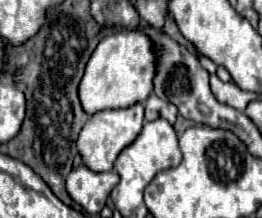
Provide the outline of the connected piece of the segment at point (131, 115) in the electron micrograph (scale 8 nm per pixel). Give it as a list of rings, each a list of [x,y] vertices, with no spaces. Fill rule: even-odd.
[[[139,103],[127,109],[111,109],[91,115],[77,139],[77,151],[83,159],[83,165],[91,167],[91,171],[111,171],[117,155],[139,135],[141,127],[143,127],[143,105]]]

